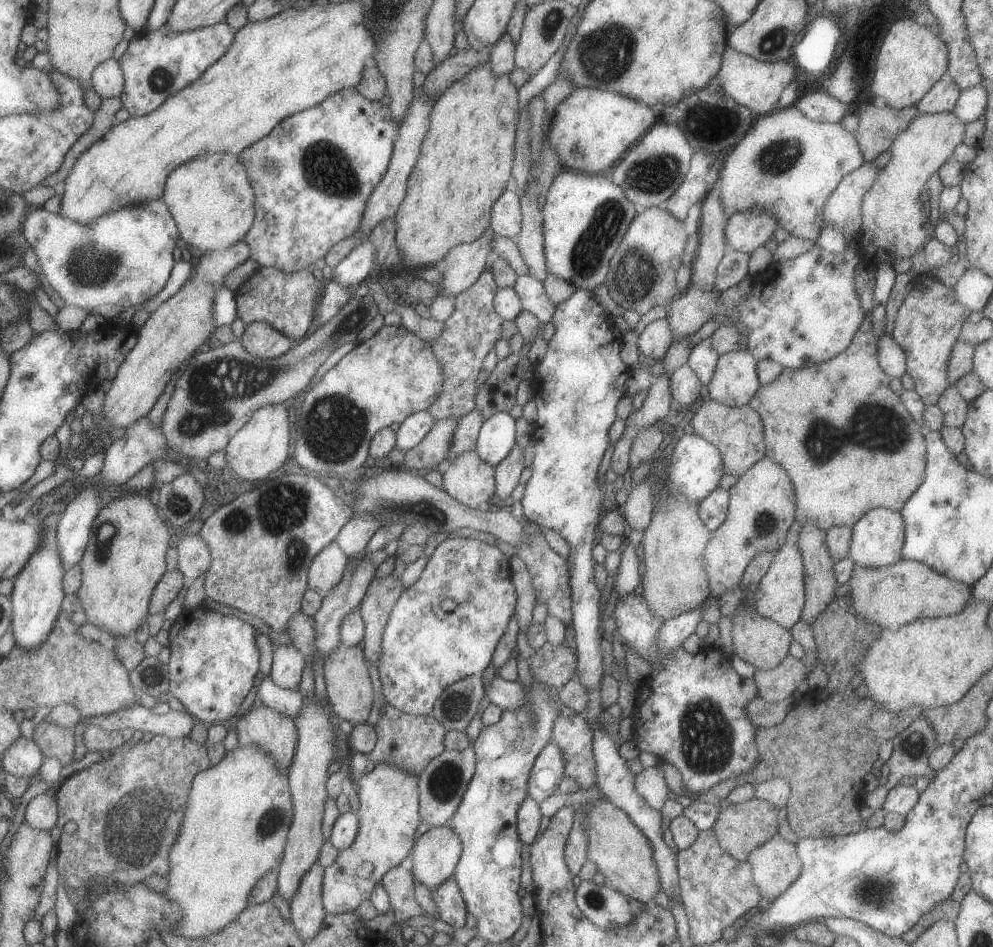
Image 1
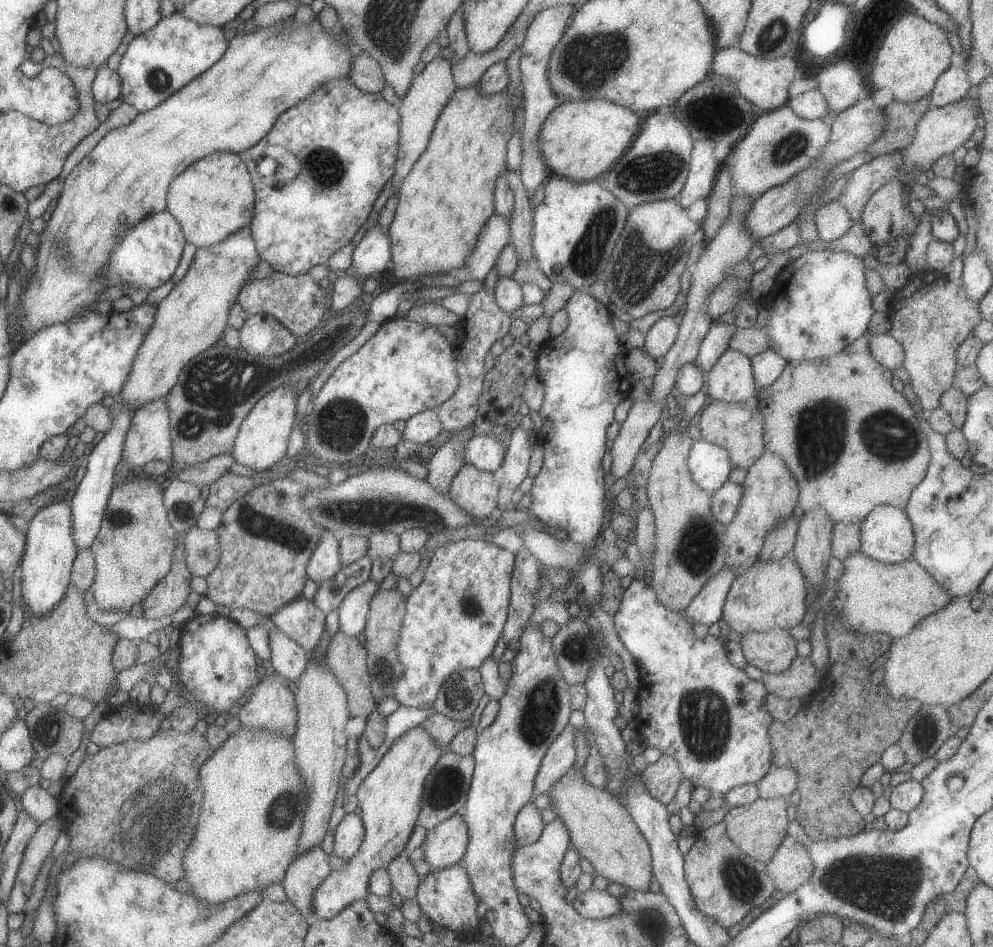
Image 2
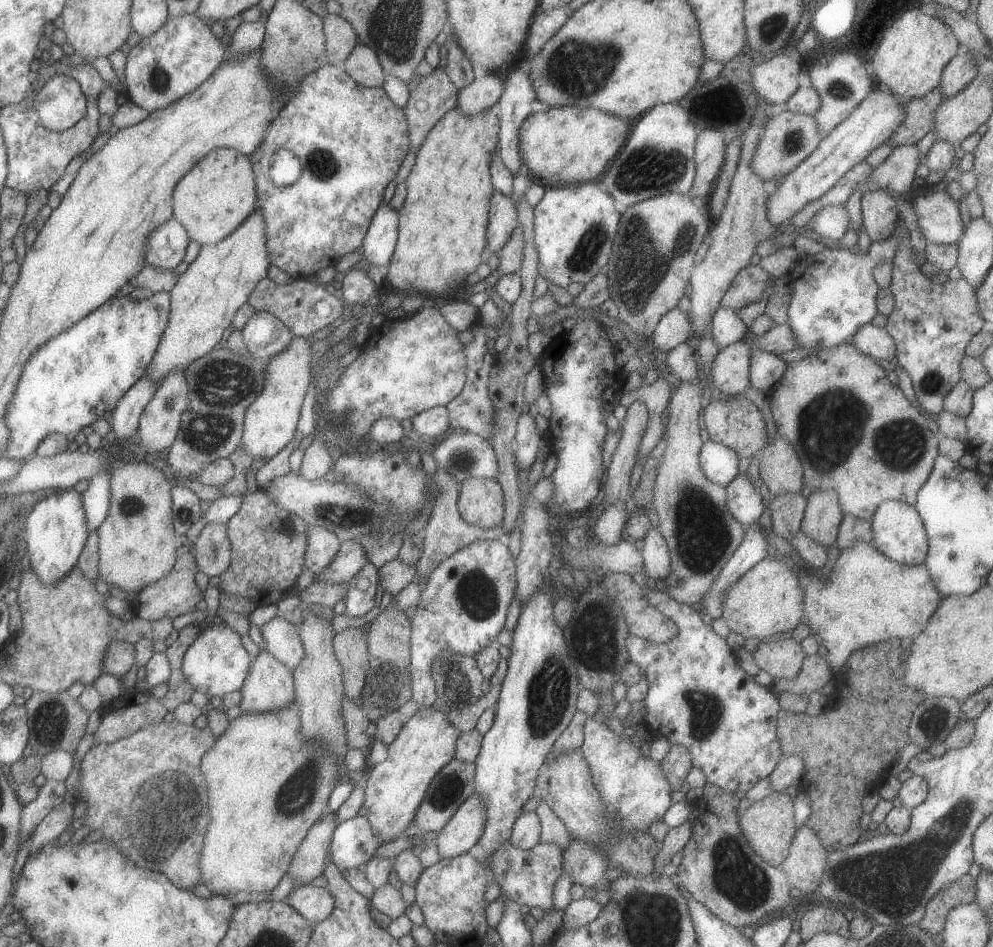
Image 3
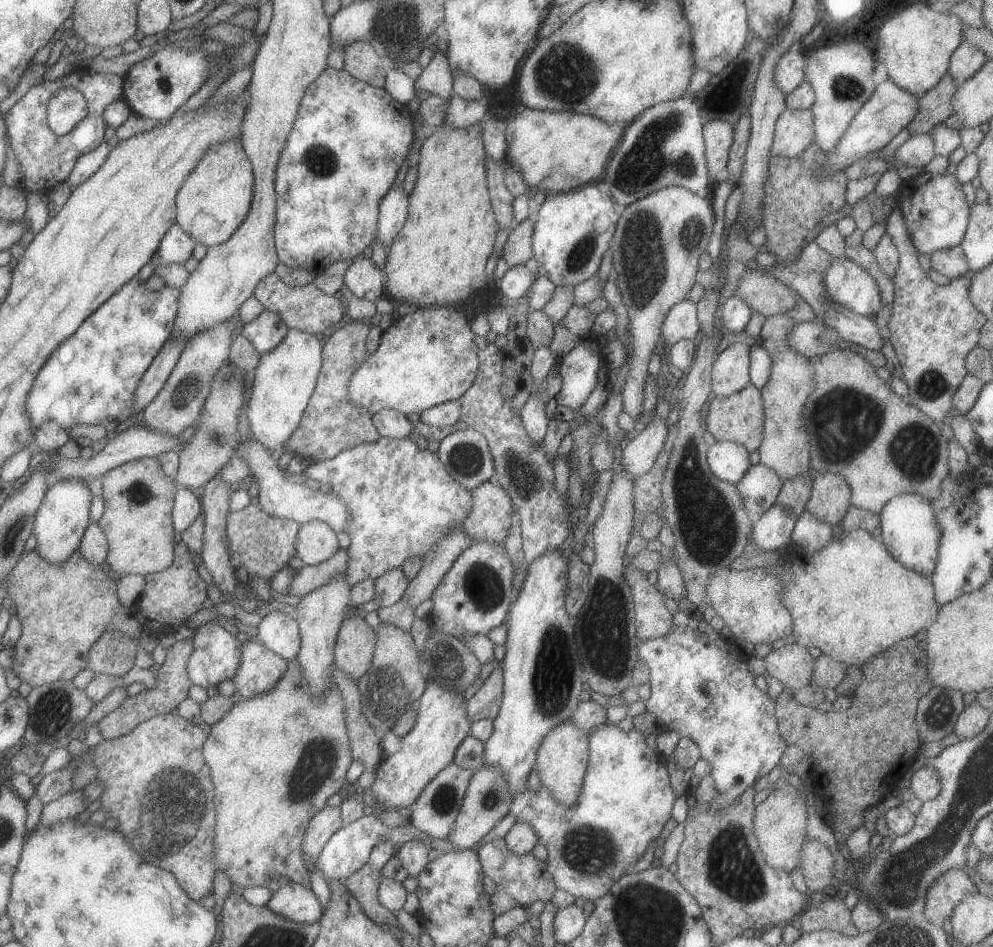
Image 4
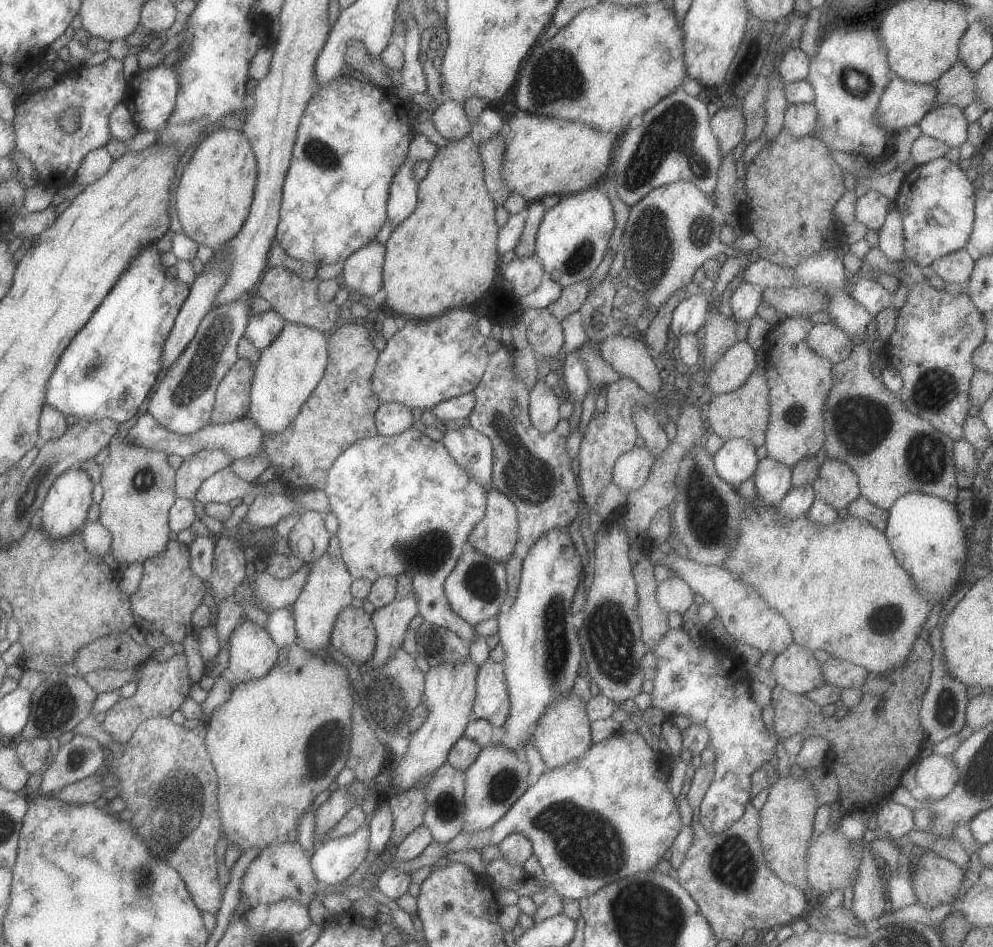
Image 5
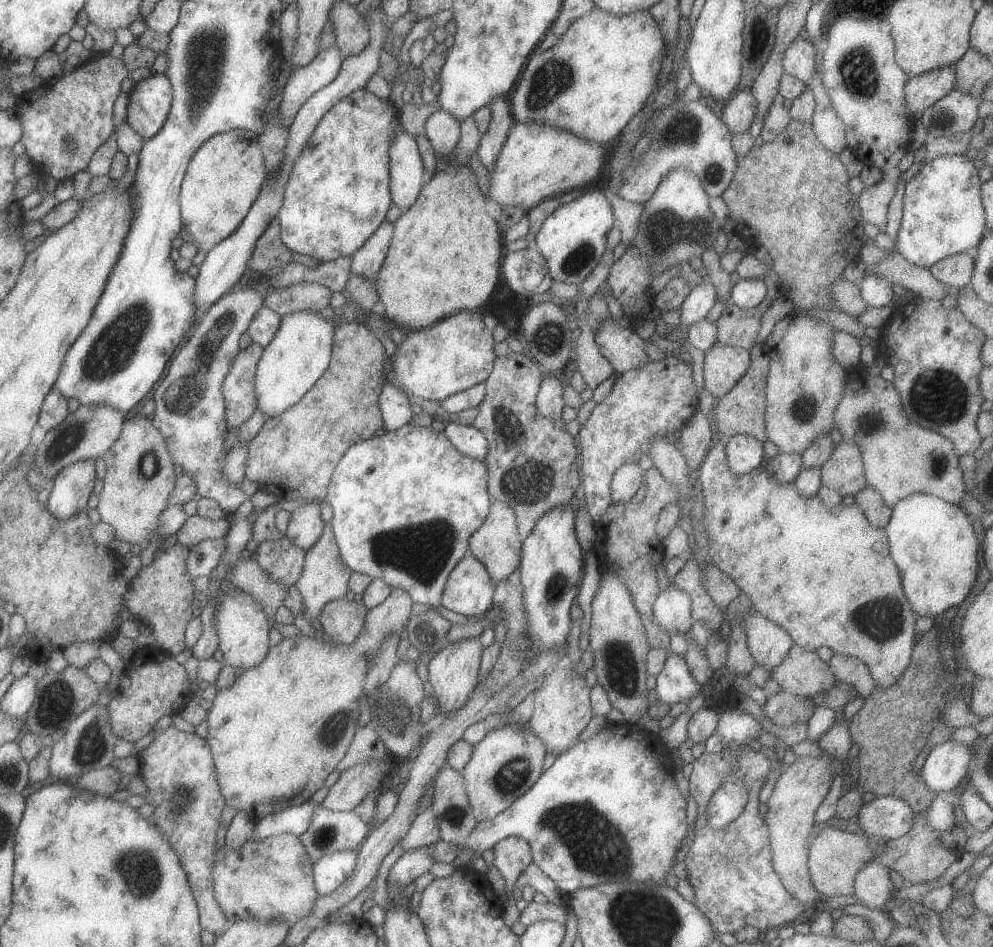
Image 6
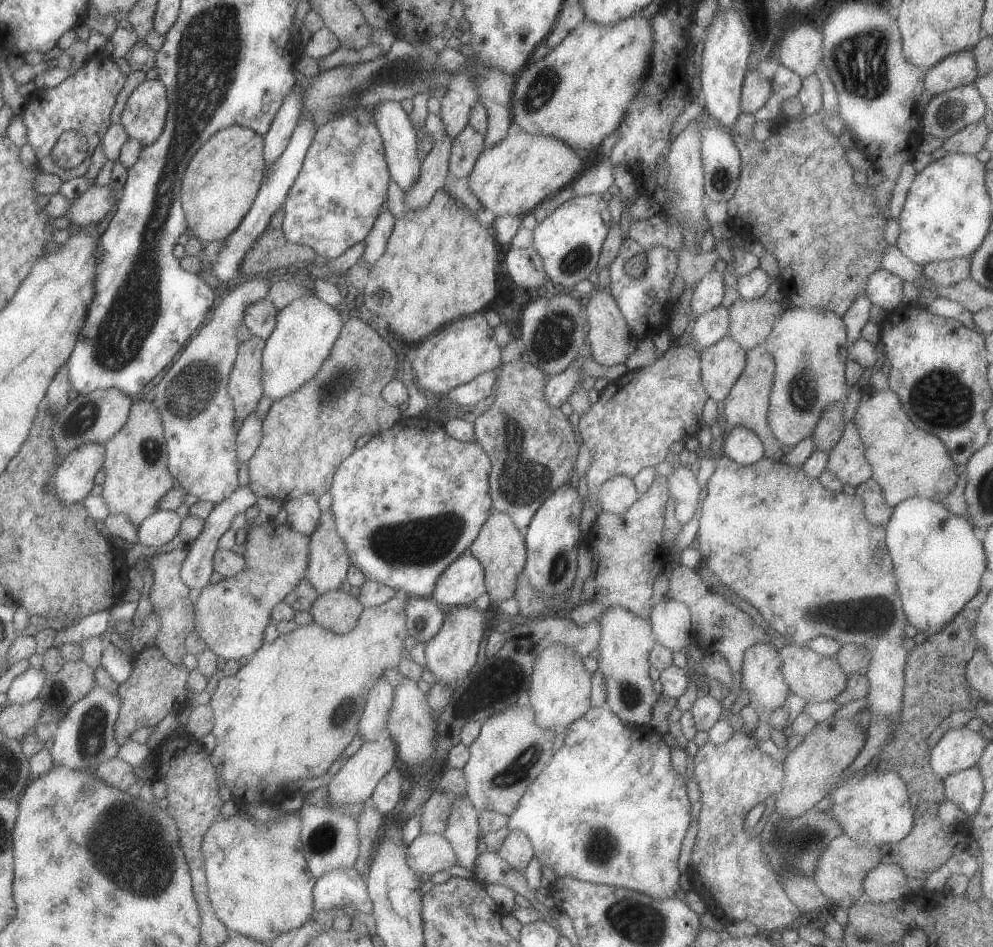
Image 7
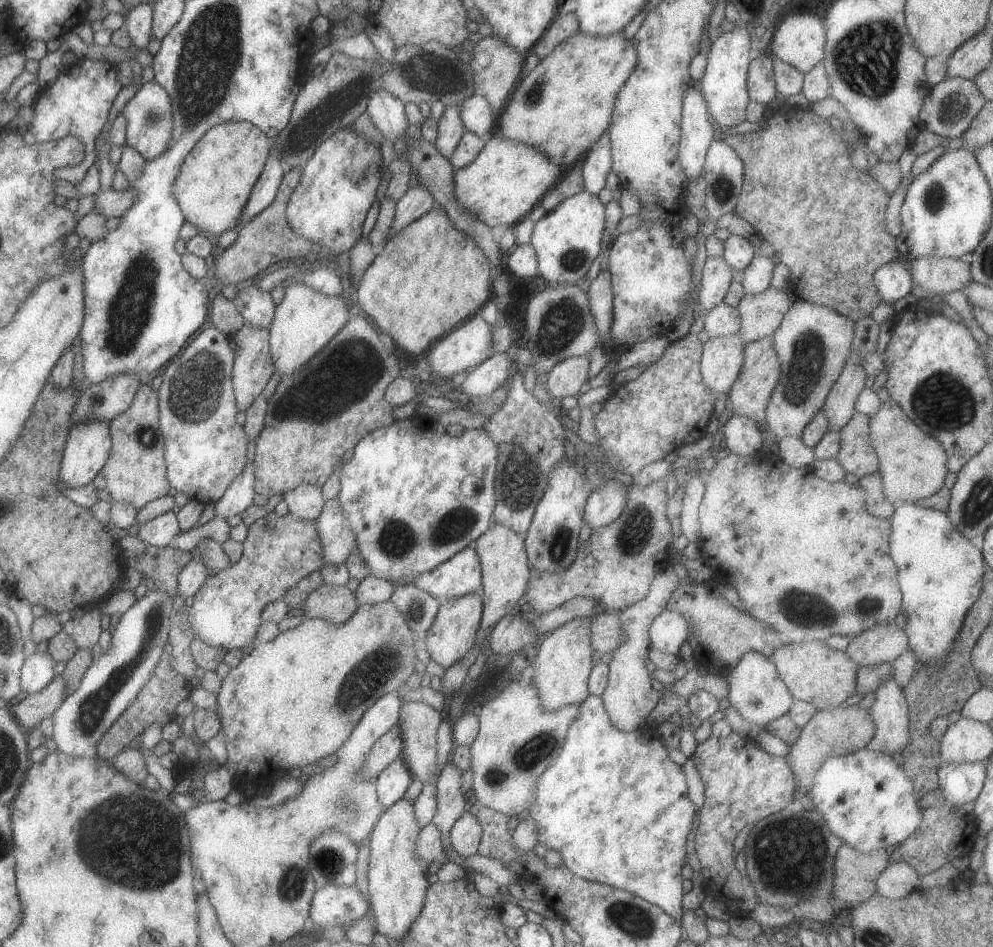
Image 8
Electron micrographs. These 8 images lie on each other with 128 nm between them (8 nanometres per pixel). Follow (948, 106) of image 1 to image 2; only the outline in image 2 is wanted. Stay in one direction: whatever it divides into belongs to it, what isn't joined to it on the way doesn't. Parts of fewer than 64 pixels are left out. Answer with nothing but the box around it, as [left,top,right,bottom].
[929,65,971,107]

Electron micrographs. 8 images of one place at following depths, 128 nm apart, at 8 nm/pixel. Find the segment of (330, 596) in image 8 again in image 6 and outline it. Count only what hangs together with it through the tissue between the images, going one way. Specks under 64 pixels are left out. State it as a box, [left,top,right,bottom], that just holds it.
[319,596,368,645]

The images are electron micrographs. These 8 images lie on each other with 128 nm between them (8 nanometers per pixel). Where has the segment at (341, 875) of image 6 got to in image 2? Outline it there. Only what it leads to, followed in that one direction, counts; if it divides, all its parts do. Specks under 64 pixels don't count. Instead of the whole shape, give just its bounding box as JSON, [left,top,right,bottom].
[334,813,364,862]

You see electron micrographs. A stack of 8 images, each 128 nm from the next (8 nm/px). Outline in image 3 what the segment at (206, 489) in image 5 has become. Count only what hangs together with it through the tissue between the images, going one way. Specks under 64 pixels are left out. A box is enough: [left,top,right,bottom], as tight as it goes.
[192,523,231,580]

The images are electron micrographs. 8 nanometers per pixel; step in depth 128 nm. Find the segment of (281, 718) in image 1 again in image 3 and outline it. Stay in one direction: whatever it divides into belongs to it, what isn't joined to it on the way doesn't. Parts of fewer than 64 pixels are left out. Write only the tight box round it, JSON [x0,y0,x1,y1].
[240,651,295,713]

